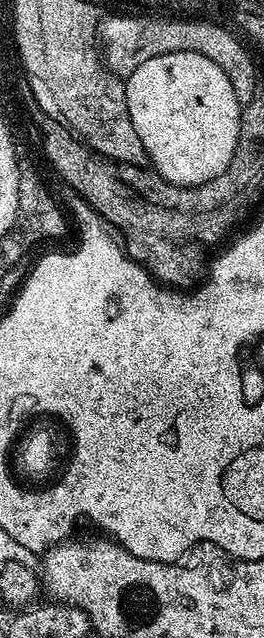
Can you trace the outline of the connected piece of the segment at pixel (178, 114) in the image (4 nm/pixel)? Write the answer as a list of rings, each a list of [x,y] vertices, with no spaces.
[[[173,51],[169,55],[157,55],[157,59],[145,59],[145,63],[141,63],[133,72],[126,74],[123,90],[129,107],[129,119],[133,119],[133,131],[137,131],[137,139],[141,139],[141,143],[145,147],[150,168],[160,177],[164,177],[174,185],[182,185],[184,189],[194,189],[197,185],[209,183],[209,179],[217,179],[217,175],[221,175],[221,171],[225,171],[225,167],[229,167],[239,142],[241,104],[233,93],[228,76],[212,60],[203,57],[203,55],[197,55],[193,51]]]

